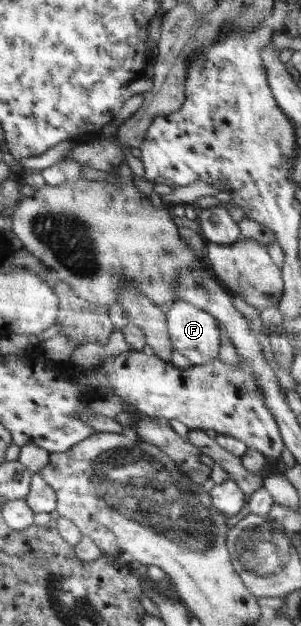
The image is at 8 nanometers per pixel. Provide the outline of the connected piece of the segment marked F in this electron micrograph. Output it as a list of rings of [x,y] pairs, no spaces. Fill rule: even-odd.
[[[178,299],[166,313],[166,322],[167,333],[169,333],[174,349],[187,357],[193,366],[218,357],[221,339],[220,327],[218,321],[208,311]]]

